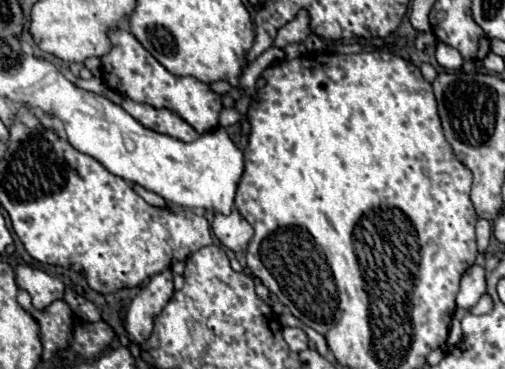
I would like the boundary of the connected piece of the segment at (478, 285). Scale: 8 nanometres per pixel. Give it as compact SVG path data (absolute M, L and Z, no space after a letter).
M470 266L460 284L460 292L456 296L456 306L462 310L470 310L476 306L480 296L486 292L486 272L482 266Z

